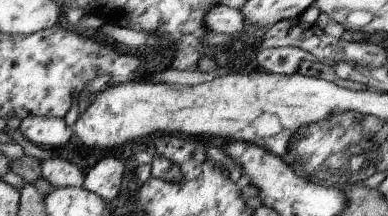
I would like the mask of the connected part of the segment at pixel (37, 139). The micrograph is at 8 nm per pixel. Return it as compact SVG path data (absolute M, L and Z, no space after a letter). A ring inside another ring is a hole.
M27 117L19 125L19 133L39 149L59 149L69 141L73 129L63 119Z

